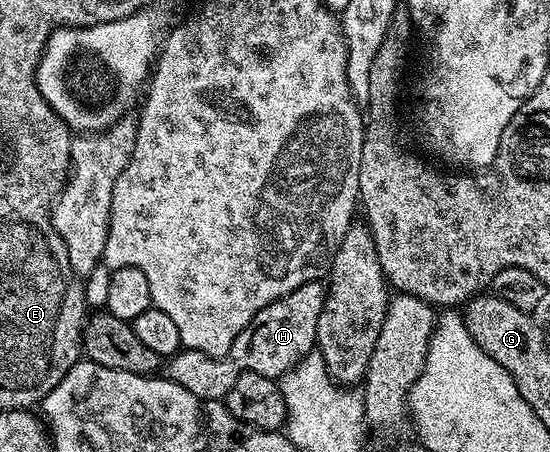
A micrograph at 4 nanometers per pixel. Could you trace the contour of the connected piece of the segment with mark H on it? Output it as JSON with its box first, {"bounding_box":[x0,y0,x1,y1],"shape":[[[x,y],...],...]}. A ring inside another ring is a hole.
{"bounding_box":[164,280,326,401],"shape":[[[321,280],[304,283],[296,291],[268,303],[254,316],[252,323],[236,335],[225,357],[209,357],[200,351],[182,349],[164,365],[164,376],[172,383],[180,383],[184,391],[192,391],[201,401],[222,401],[232,391],[232,383],[242,373],[255,373],[281,379],[300,359],[307,357],[318,339],[320,311],[324,307],[326,285]]]}

